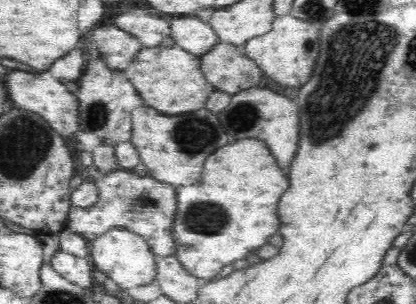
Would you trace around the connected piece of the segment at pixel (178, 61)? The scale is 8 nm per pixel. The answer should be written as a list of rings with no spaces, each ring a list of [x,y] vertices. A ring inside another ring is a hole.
[[[179,45],[141,47],[133,60],[122,70],[143,99],[144,105],[160,113],[176,115],[205,107],[207,95],[215,88],[206,80],[200,69],[200,57],[187,52]]]

